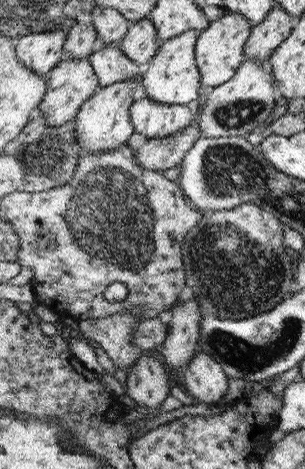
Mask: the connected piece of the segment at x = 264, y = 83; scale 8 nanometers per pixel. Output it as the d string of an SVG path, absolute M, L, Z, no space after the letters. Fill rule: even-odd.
M251 59L240 65L231 80L209 89L199 111L200 132L204 132L207 138L229 138L247 136L255 130L263 120L267 120L275 104L273 73L267 61L262 63Z

